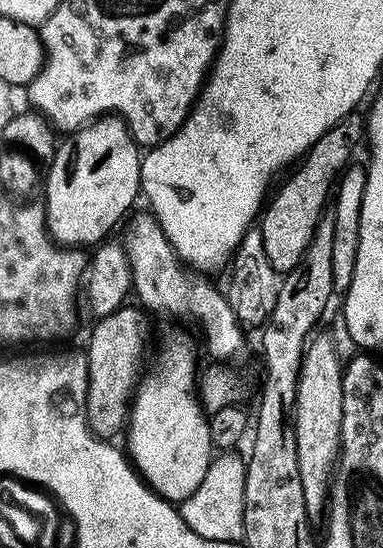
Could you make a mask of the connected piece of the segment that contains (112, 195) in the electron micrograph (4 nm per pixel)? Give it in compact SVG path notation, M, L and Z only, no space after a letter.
M108 115L100 117L84 125L70 138L71 150L56 148L51 168L45 174L45 187L47 185L47 201L45 212L47 227L52 238L64 247L95 247L106 238L106 233L126 215L135 200L140 200L141 186L141 160L140 146L135 144L131 132L127 129L126 121Z

